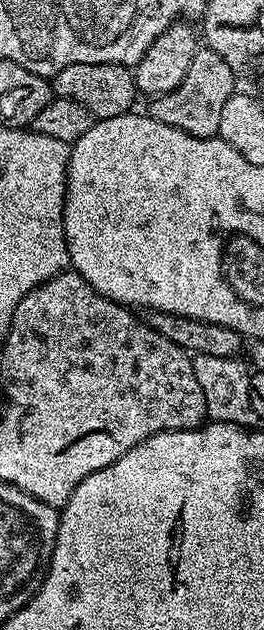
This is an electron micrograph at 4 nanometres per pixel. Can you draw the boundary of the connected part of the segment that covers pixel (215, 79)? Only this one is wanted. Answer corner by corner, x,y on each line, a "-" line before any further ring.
199,48
195,52
195,60
191,60
191,68
187,68
187,76
183,76
179,88
166,94
159,94
148,99
147,113
150,118
159,120
159,124
167,124
171,128
179,128
196,138
215,138
219,132
219,119
227,100
235,92
233,86
234,67
219,56
219,52
208,48

